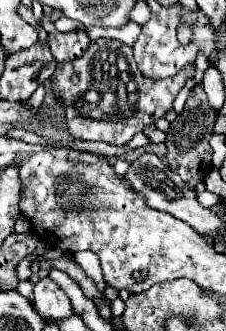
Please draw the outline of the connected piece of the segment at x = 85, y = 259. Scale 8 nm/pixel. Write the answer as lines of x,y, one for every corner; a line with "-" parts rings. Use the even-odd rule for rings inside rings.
78,251
78,253
74,255
74,259
76,259
76,263
84,269
84,273
86,273
88,277
92,277
92,279
96,281
96,285
104,291
104,277
102,277
102,269
100,269
98,257
96,257
92,251

